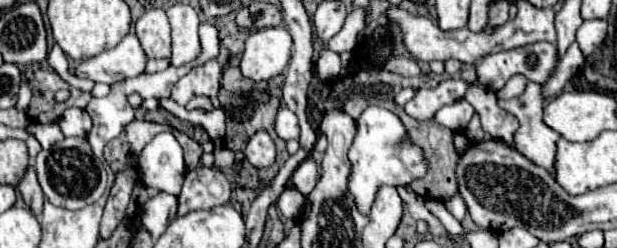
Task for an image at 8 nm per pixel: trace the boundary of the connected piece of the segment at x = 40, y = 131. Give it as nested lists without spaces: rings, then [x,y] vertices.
[[[33,124],[27,130],[41,142],[45,150],[49,150],[55,142],[65,138],[61,128],[59,128],[59,124]]]

